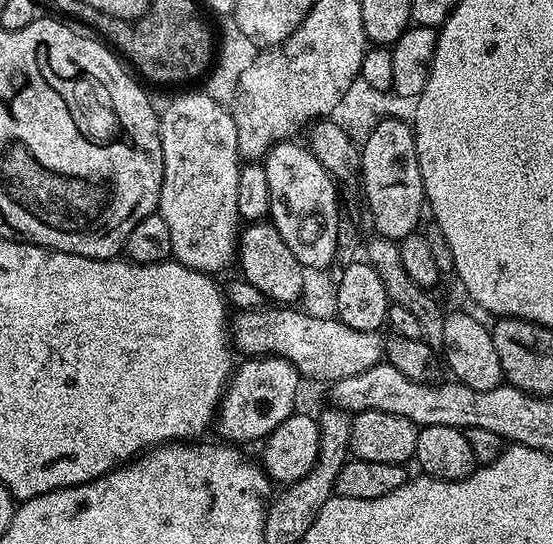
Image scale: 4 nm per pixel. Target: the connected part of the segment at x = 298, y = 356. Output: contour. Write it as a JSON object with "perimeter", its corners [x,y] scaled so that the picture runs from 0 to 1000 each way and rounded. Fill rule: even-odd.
{"perimeter":[[[476,561],[465,572],[430,572],[425,581],[420,631],[439,654],[505,653],[533,675],[548,699],[600,708],[622,693],[644,693],[644,686],[658,686],[694,660],[694,623],[685,610],[629,605],[608,583],[564,583],[524,561]]]}

